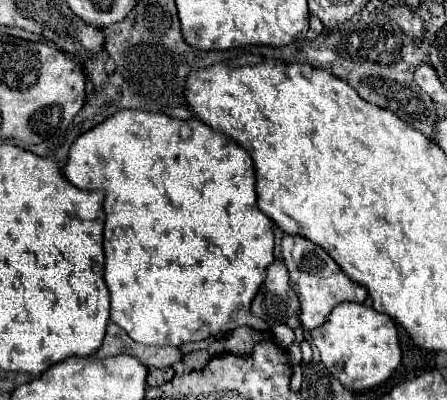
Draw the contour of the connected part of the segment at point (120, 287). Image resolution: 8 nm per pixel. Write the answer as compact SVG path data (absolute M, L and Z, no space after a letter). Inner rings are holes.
M120 111L106 119L104 123L92 127L84 135L80 135L68 153L68 163L62 169L64 177L78 185L80 189L88 191L106 191L104 199L104 211L106 211L106 225L104 225L104 245L106 245L106 261L104 261L104 281L110 291L110 317L116 325L120 325L130 339L142 345L182 345L188 341L200 341L206 337L218 337L226 335L228 331L234 331L236 327L248 325L261 332L271 331L272 326L250 313L250 303L256 297L260 285L266 279L266 269L274 261L274 233L272 233L272 221L258 209L256 205L256 175L252 167L252 159L244 147L240 147L236 141L228 139L222 133L216 133L208 125L204 125L198 119L190 119L188 127L192 129L188 139L182 139L180 129L184 121L172 119L164 113L148 113L148 111Z

